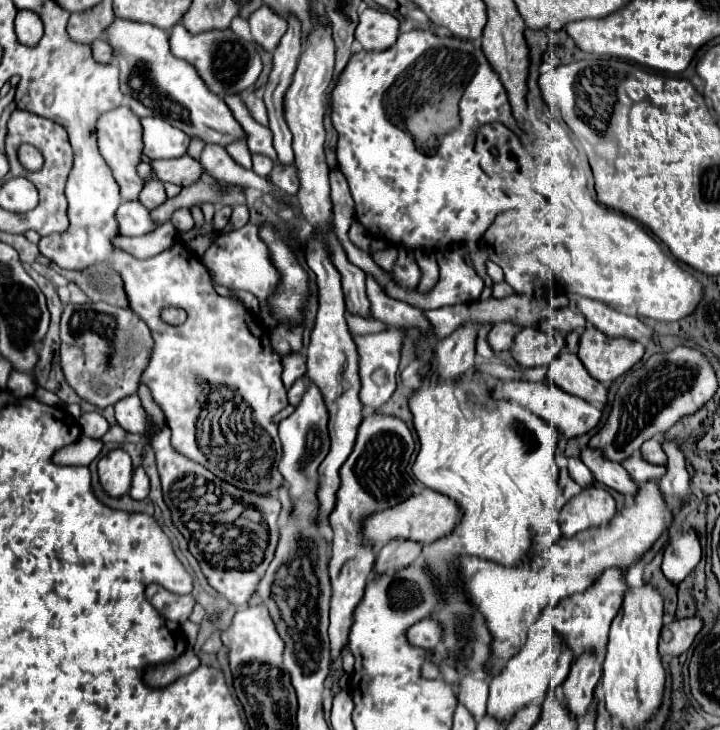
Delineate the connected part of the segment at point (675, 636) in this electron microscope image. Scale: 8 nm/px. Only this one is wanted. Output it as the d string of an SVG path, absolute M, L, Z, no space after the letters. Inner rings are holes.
M687 617L687 619L675 619L661 629L661 639L659 639L659 653L661 657L665 655L681 655L685 653L695 637L703 629L703 619L699 617Z

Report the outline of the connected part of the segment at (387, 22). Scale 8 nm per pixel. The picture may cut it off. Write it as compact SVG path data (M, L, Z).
M365 9L359 17L355 39L367 51L385 51L399 37L399 21L379 9Z

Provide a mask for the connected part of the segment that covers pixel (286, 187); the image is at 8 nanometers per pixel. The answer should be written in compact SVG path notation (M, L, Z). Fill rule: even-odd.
M275 163L273 171L271 171L271 181L273 181L275 187L279 187L287 195L295 195L297 189L299 189L299 179L297 179L295 165L283 167L281 163Z

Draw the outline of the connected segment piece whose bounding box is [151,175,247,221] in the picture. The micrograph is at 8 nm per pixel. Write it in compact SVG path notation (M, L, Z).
M205 175L197 183L181 189L181 193L177 197L167 199L161 207L153 209L151 213L155 215L157 221L167 221L175 209L179 209L179 207L189 209L189 207L205 203L205 201L209 201L217 207L221 207L221 205L247 205L247 195L245 195L245 189L241 189L241 187L221 183L221 181L215 181L209 175Z

